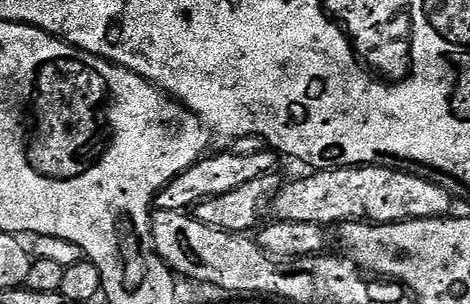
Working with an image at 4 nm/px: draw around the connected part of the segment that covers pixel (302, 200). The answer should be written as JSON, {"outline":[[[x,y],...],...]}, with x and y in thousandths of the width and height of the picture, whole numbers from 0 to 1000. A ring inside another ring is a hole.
{"outline":[[[811,533],[768,539],[755,553],[694,553],[662,572],[666,579],[647,579],[615,605],[611,595],[581,645],[574,697],[589,727],[687,743],[721,743],[734,730],[836,737],[857,724],[951,711],[964,694],[962,645],[940,609],[909,592],[919,589],[909,576],[887,572],[851,546],[828,546]]]}

